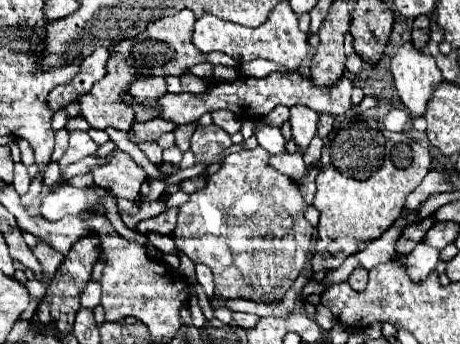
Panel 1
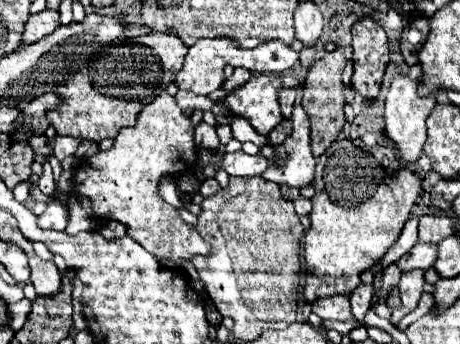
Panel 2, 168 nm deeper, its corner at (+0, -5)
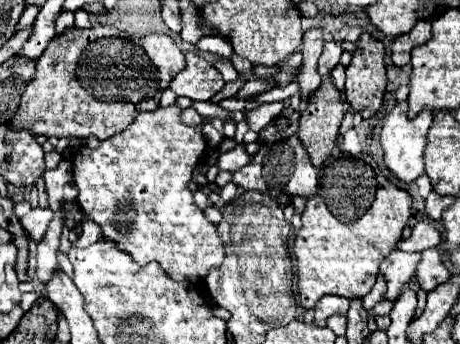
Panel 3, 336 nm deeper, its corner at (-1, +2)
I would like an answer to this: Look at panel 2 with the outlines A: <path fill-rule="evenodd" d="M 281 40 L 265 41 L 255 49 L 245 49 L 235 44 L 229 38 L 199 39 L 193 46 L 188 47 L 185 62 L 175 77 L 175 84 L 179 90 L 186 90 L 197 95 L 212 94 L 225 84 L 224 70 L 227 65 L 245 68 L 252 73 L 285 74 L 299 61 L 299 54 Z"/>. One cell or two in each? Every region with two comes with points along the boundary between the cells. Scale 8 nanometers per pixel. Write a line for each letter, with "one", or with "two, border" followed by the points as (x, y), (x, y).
A: one

